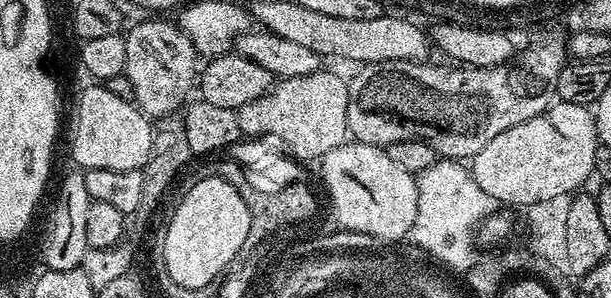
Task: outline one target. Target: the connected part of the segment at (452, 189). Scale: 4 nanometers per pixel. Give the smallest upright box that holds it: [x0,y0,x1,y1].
[414,160,496,271]

